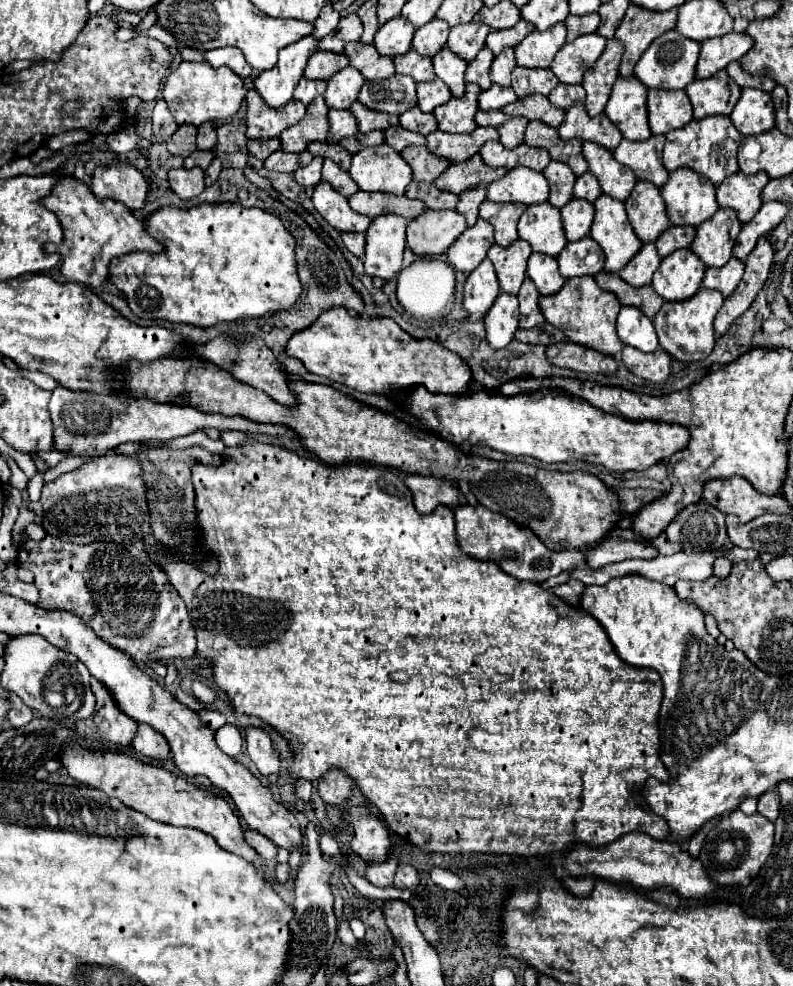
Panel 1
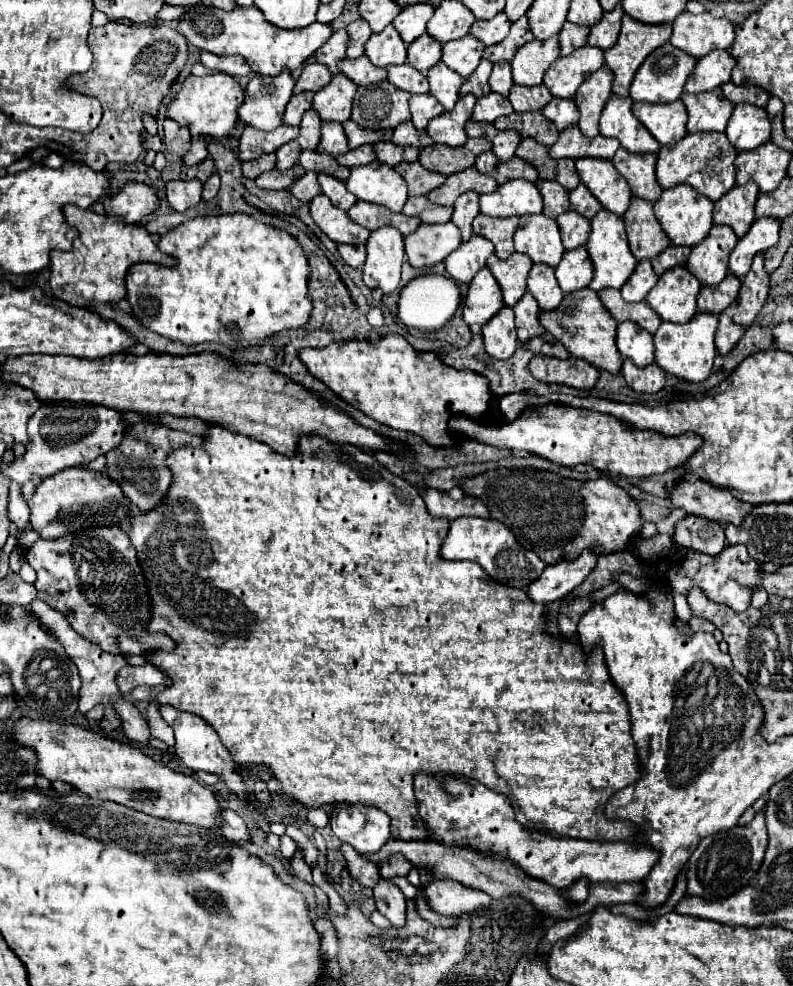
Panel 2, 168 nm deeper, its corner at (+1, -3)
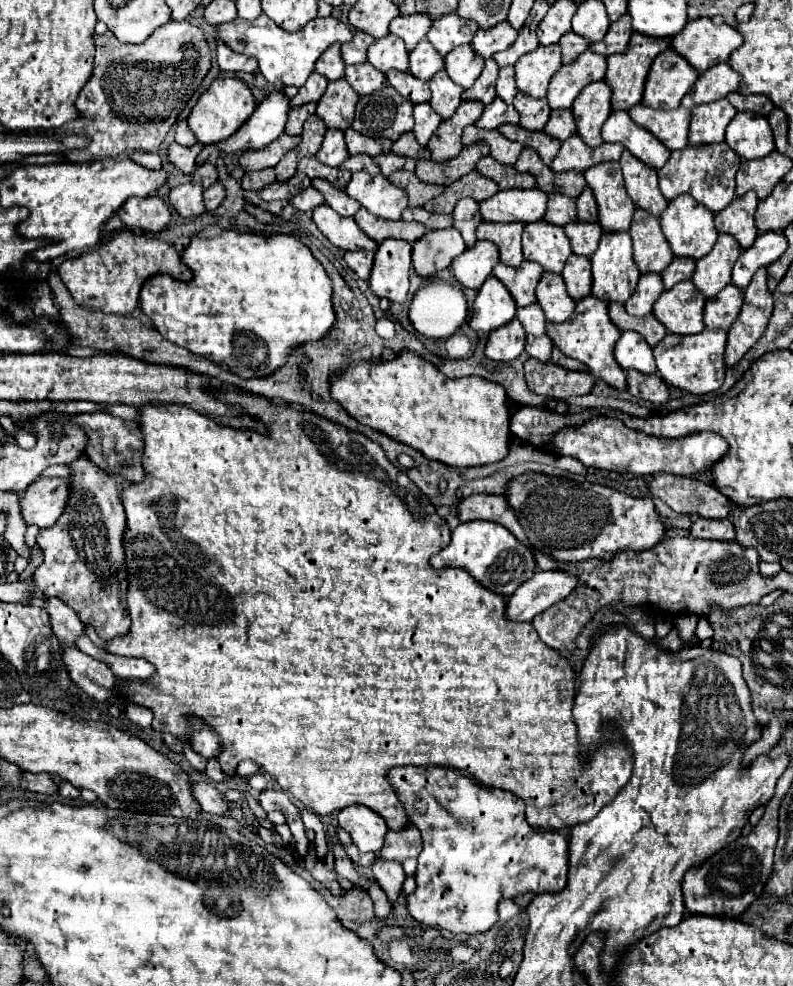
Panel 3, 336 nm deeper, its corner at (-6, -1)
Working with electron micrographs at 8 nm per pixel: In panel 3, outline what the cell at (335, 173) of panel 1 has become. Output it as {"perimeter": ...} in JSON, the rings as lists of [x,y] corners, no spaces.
{"perimeter":[[[313,180],[311,186],[317,188],[317,190],[323,194],[325,204],[331,206],[331,208],[333,208],[335,212],[339,212],[341,216],[355,216],[357,210],[361,208],[361,204],[359,204],[357,200],[349,198],[343,190],[335,188],[333,184],[329,184],[329,182],[325,182],[325,180]]]}

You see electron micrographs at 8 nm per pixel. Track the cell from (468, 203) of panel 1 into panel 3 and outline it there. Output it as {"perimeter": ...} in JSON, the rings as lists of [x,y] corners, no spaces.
{"perimeter":[[[465,198],[459,200],[455,210],[453,210],[453,226],[461,232],[467,248],[471,248],[477,238],[475,238],[475,228],[481,222],[481,214],[479,214],[479,204],[473,198]]]}

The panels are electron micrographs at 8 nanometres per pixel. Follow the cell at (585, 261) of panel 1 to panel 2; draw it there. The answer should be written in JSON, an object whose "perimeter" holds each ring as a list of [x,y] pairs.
{"perimeter":[[[584,246],[566,250],[560,264],[556,266],[558,284],[566,294],[586,288],[592,280],[592,272],[594,272],[594,268],[590,264],[590,256]]]}

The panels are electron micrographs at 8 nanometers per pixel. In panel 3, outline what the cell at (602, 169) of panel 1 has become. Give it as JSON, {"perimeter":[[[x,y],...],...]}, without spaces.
{"perimeter":[[[601,162],[585,172],[585,180],[599,206],[599,224],[603,232],[627,232],[635,212],[633,202],[623,188],[619,162]]]}

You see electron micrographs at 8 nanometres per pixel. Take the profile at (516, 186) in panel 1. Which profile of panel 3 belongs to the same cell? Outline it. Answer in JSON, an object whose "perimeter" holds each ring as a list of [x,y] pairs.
{"perimeter":[[[505,190],[479,204],[485,222],[539,222],[547,210],[547,194],[533,190]]]}

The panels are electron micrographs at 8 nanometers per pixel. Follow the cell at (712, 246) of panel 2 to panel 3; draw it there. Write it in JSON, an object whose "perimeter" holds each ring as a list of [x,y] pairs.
{"perimeter":[[[721,234],[713,250],[705,258],[697,260],[693,284],[707,300],[717,296],[717,292],[731,282],[731,270],[739,254],[741,246],[737,246],[737,240],[729,238],[729,234]]]}

